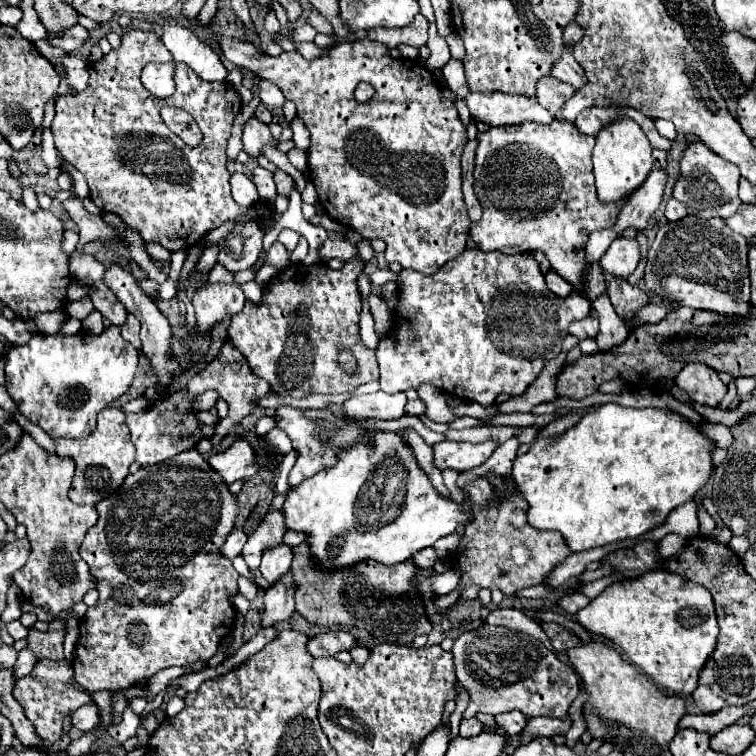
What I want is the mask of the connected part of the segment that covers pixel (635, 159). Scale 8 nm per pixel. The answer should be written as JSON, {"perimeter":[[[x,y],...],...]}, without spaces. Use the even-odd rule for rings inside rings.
{"perimeter":[[[617,120],[607,128],[603,128],[603,132],[599,132],[593,150],[593,174],[597,198],[601,204],[621,202],[629,198],[645,182],[651,170],[653,170],[651,144],[643,134],[643,130],[633,120]]]}

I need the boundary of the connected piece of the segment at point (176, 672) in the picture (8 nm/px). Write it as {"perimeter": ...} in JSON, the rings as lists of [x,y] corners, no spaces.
{"perimeter":[[[196,662],[187,666],[176,666],[161,669],[153,675],[147,682],[149,689],[146,700],[151,702],[155,696],[164,688],[171,685],[171,681],[183,675],[192,674],[205,669],[208,666],[207,662]]]}

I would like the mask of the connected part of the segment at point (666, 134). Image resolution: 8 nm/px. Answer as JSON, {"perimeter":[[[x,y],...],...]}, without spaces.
{"perimeter":[[[655,120],[655,128],[657,128],[657,132],[659,132],[663,138],[667,138],[667,140],[671,140],[671,142],[677,140],[677,130],[675,130],[675,126],[673,126],[669,120]]]}

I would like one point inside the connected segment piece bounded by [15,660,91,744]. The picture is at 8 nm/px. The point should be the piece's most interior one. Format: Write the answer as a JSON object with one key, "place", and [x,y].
{"place":[44,695]}

